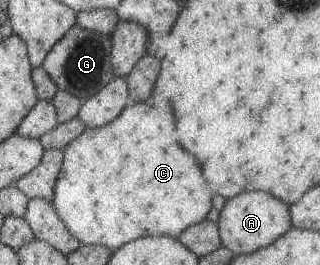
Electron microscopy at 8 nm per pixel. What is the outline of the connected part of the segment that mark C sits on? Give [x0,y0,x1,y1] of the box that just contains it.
[51,102,213,249]

